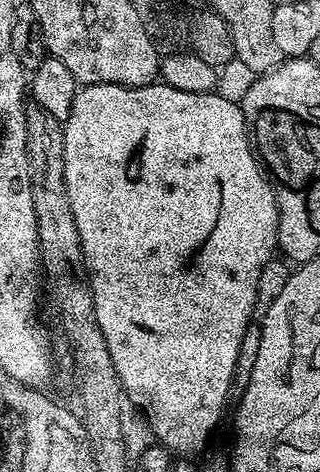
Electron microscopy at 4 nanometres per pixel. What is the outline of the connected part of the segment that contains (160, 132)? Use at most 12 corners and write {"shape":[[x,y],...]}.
{"shape":[[84,85],[64,183],[112,367],[198,453],[278,195],[241,104]]}

